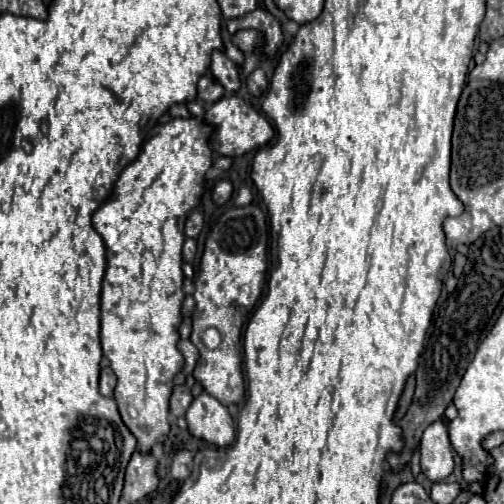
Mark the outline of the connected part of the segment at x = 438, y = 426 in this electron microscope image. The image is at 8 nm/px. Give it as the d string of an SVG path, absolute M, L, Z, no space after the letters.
M445 421L431 423L421 437L421 471L431 483L445 481L453 471L453 451Z

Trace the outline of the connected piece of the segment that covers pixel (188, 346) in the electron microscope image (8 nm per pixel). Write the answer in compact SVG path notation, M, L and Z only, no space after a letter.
M181 339L179 341L179 351L183 353L183 357L185 357L185 365L183 365L183 373L191 373L193 369L195 369L195 363L197 363L197 355L199 355L199 351L197 351L197 347L189 341L189 339Z

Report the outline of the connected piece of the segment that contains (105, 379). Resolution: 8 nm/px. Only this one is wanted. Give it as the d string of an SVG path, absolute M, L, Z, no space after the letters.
M105 367L105 369L101 371L101 381L99 381L99 385L101 385L101 395L113 397L115 383L117 383L117 377L113 375L113 371L111 371L109 367Z

